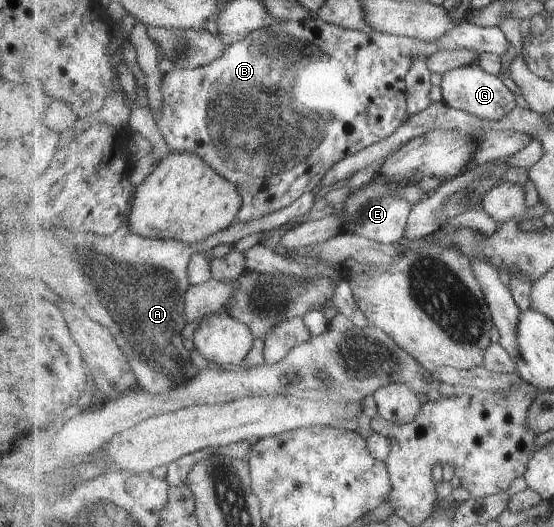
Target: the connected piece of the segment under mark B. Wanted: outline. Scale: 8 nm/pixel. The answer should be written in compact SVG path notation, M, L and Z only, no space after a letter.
M318 16L304 21L271 22L264 28L258 28L244 40L227 45L224 54L210 64L196 68L174 67L170 72L166 72L161 78L162 107L155 122L171 152L194 152L194 154L204 158L218 174L237 185L243 196L243 205L235 222L250 222L290 206L301 196L317 188L334 164L381 140L386 140L386 137L392 136L405 123L406 108L409 107L406 96L406 77L409 75L410 68L414 66L414 60L417 59L416 51L426 51L428 58L434 56L436 52L442 52L442 50L462 50L462 48L481 53L492 52L502 56L510 48L510 45L512 45L510 40L506 38L506 33L500 27L483 27L468 21L462 21L458 26L454 26L454 30L446 32L438 40L420 40L416 37L392 35L377 30L364 32L346 29L342 26L331 25Z

